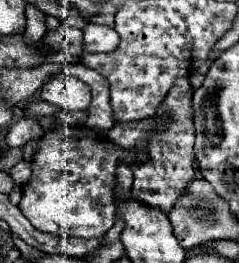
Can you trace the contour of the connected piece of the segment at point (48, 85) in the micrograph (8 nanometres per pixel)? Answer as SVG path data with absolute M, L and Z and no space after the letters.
M69 74L49 78L41 88L41 98L65 110L87 110L91 104L91 88L85 82L73 78L75 76Z

